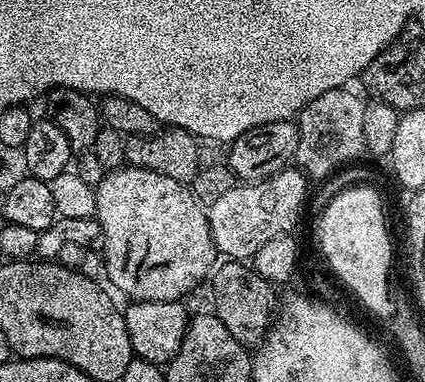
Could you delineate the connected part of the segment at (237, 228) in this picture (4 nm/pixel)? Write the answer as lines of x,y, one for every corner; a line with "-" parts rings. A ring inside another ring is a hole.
298,168
278,170
273,176
269,176
264,182
243,182
235,184
227,192
209,207
206,207
209,232
212,234
212,242
216,251
227,260
251,260
261,244
273,236
292,233
303,214
303,205
307,202
307,184
309,178

